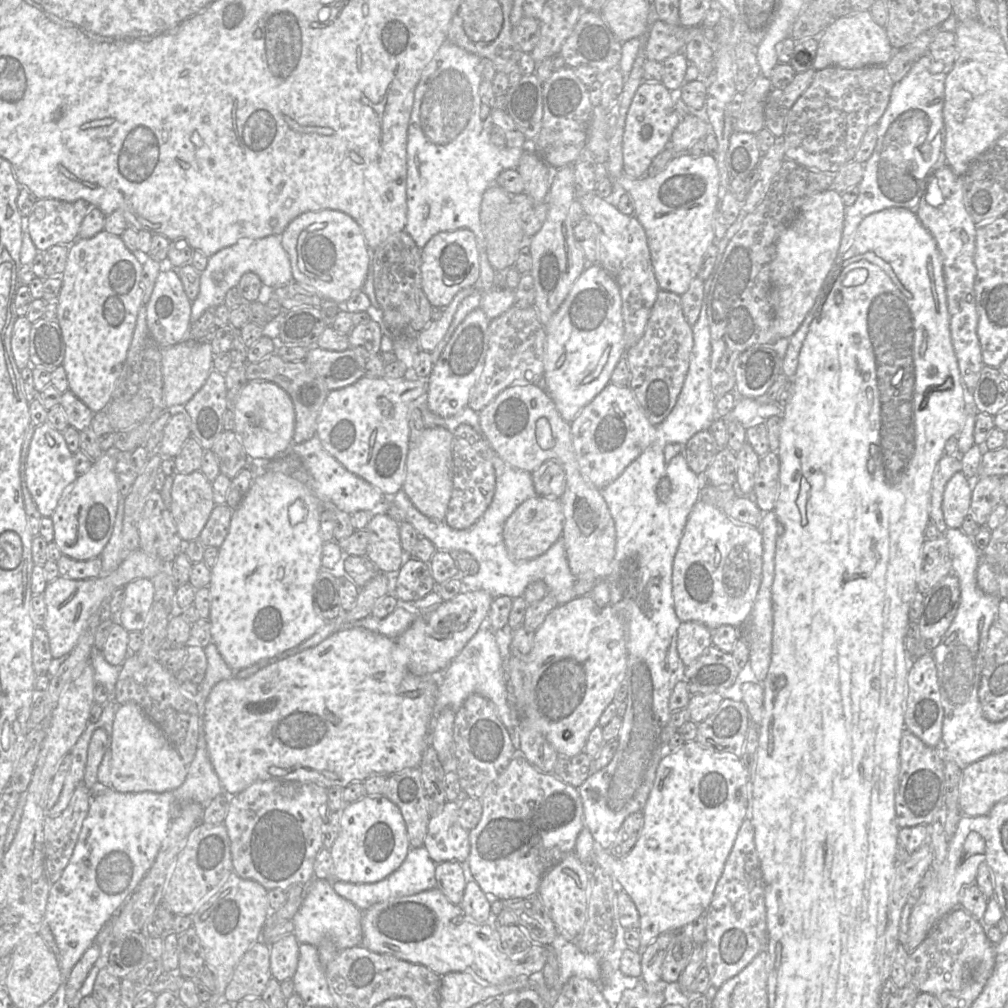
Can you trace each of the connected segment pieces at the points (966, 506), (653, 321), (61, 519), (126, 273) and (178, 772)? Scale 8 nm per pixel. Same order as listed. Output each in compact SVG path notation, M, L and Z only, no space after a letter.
M957 472L948 481L943 497L943 516L948 528L961 529L967 514L971 513L973 480Z
M660 289L643 336L625 353L631 372L629 387L654 426L666 419L677 402L688 372L692 347L692 326L684 316L681 296Z
M104 453L93 461L92 467L85 474L80 474L64 493L50 517L54 527L54 542L62 555L79 561L100 557L112 536L120 499L116 453Z
M105 230L91 238L77 238L69 246L66 266L61 274L62 286L56 300L57 322L65 343L62 366L67 374L69 391L94 414L105 412L126 361L142 306L142 270L142 258L131 252L120 236Z
M134 702L118 706L113 722L111 757L111 788L122 793L174 791L185 781L186 766L175 747Z

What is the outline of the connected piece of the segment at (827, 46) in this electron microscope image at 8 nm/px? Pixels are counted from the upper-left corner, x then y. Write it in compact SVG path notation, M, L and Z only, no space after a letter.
M870 10L835 19L818 41L813 69L822 70L830 66L857 69L867 66L885 66L894 53L884 27L873 19Z

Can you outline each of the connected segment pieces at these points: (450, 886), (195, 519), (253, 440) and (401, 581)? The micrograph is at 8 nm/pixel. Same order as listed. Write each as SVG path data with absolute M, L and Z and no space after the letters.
M445 861L436 864L436 887L453 904L460 905L463 899L466 879L461 863L457 861Z
M201 470L173 475L170 512L184 542L199 539L213 508L213 486Z
M248 381L237 399L231 403L235 415L235 430L252 462L269 462L284 454L293 443L295 409L288 393L269 381Z
M407 556L396 575L394 595L400 602L414 602L435 589L430 564Z

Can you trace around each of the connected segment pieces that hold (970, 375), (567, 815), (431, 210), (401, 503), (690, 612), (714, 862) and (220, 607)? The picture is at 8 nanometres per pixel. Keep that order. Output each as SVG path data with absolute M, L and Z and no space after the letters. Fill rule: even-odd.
M944 165L936 170L929 179L927 188L933 187L941 188L944 198L943 204L940 206L930 205L925 198L925 189L917 208L911 211L916 214L923 227L935 239L942 258L951 340L961 380L968 394L968 407L972 408L969 404L969 395L974 390L984 366L981 345L977 335L978 312L974 290L976 278L974 253L977 227L964 205L963 179L961 176L956 175L948 165Z
M516 750L516 756L505 771L487 787L479 799L482 815L477 826L469 831L470 854L467 859L474 881L492 899L513 901L538 894L544 875L565 856L574 852L576 839L585 827L578 789L564 783L553 773L539 771Z
M446 40L438 49L436 54L427 64L417 82L413 110L408 126L407 145L407 222L404 230L412 237L417 246L422 249L428 241L436 234L444 231L454 231L466 228L471 230L476 237L476 242L484 242L484 234L480 225L480 209L484 192L495 184L498 175L507 169L517 168L520 158L526 148L498 147L490 140L490 133L494 126L492 116L482 120L480 117L481 99L479 87L483 77L481 75L481 57L466 51L465 49Z
M494 454L493 467L496 475L496 488L493 499L479 520L467 529L454 529L445 520L433 521L426 517L414 506L403 489L399 490L389 501L391 501L391 505L403 513L405 521L413 525L420 537L428 538L437 550L447 551L452 554L466 551L477 560L479 570L476 574L462 574L460 576L463 590L484 590L494 598L505 595L514 599L523 596L528 584L542 580L547 585L548 592L557 601L558 595L563 590L554 589L555 583L560 581L560 553L558 553L562 548L559 546L560 544L555 545L547 554L544 552L534 559L513 560L508 555L503 539L503 528L508 517L522 502L537 495L531 473L511 467L496 454Z
M699 499L693 506L685 529L680 540L676 555L674 557L673 563L673 573L672 573L672 590L673 590L673 601L674 608L677 617L682 621L694 621L700 622L706 625L709 629L714 630L720 625L728 624L732 625L738 630L743 630L744 626L747 624L753 608L753 604L760 587L761 577L762 577L762 555L763 555L763 545L762 545L762 535L759 527L740 522L739 520L734 520L729 517L722 509L713 506Z
M695 740L684 742L678 749L670 753L665 753L660 760L655 780L648 799L643 809L644 824L640 837L632 850L623 858L613 857L603 848L595 849L593 860L603 868L615 881L618 888L625 891L637 907L640 917L640 944L641 949L647 947L659 935L665 932L677 932L687 930L689 925L701 915L705 915L714 895L716 885L724 870L725 862L732 850L737 833L747 818L748 807L748 771L740 757L732 753L717 753L699 745Z
M262 471L260 473L256 473L248 492L240 504L233 509L229 532L218 549L218 557L215 565L211 568L211 579L208 587L211 593L209 621L211 624L212 642L216 645L219 653L227 665L234 671L240 671L264 659L278 659L275 657L278 657L288 650L298 647L302 642L310 638L320 628L325 626L327 622L353 623L357 620L368 617L371 615L374 605L389 593L389 577L386 573L379 572L371 580L369 580L365 586L360 588L355 606L351 610L343 610L342 614L334 620L324 620L315 613L313 607L313 586L319 572L322 570L322 548L325 543L321 538L320 530L321 511L321 501L309 486L281 472L273 471ZM297 501L302 501L304 504L306 508L306 515L303 521L293 525L291 519L293 519L294 514L297 512L296 509L293 509L293 503Z

